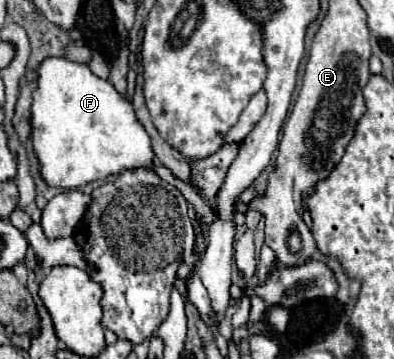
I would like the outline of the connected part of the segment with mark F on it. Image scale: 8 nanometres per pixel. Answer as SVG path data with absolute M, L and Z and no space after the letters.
M48 57L38 67L38 89L32 97L32 141L46 183L56 187L80 187L90 181L102 181L110 175L118 175L124 169L154 169L152 141L136 119L130 99L120 95L110 81L96 77L88 65Z

